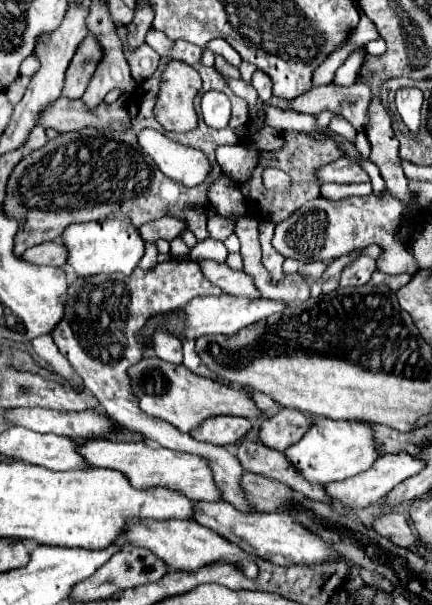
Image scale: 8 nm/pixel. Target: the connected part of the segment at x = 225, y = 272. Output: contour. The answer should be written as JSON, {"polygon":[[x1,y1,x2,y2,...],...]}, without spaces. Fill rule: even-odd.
{"polygon":[[201,259,199,267,203,269,203,275,217,287,221,287,225,293,231,295,247,295,247,297,259,297,259,291,255,289,251,277,247,277,243,271,235,271,227,267,225,263,217,263,213,259]]}

